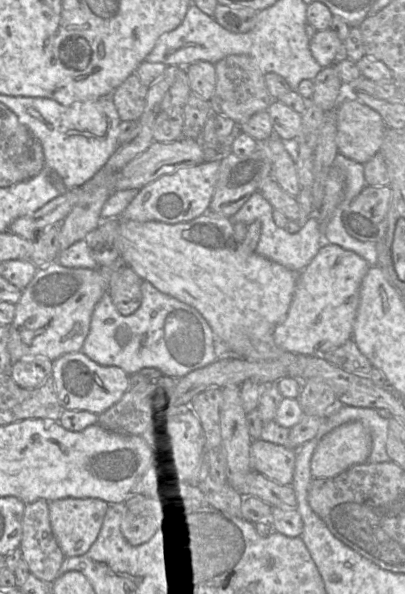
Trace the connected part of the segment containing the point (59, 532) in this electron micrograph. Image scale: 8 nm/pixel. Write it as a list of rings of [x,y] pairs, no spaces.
[[[64,498],[48,502],[49,519],[55,539],[65,557],[85,554],[101,530],[109,504],[97,498]]]

